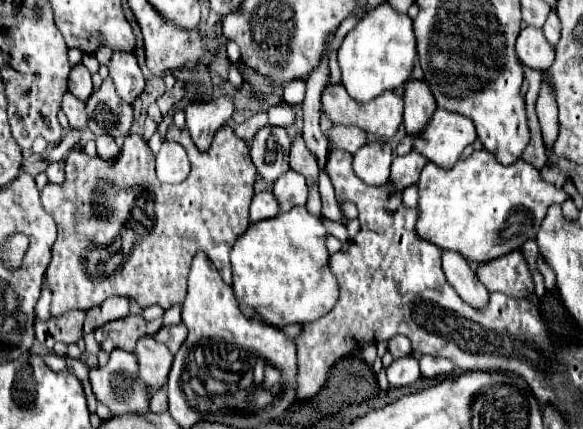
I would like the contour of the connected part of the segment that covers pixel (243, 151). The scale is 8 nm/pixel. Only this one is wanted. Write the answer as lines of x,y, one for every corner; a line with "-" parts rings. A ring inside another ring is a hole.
175,124
169,126
165,142
179,142
191,160
191,172
181,184
163,184
155,176
155,154
149,150
149,162
145,162
143,148
149,144
139,134
129,134
125,138
123,152
115,160
103,160
101,156
87,156
83,150
73,150
65,166
63,184
47,184
41,192
41,202
45,212
49,212
57,222
57,240
53,244
53,258
45,272
49,290
53,294
51,314
61,316
69,310
89,310
107,298
125,296
133,298
141,308
159,304
169,308
173,304
183,304
187,292
187,274
193,256
201,250
219,270
223,282
231,284
231,262
229,252
237,236
251,224
249,206
253,198
253,184
257,170
249,156
249,146
237,138
233,128
223,126
217,130
209,150
201,152
191,140
187,128
179,130
-
125,236
131,236
133,248
125,256

